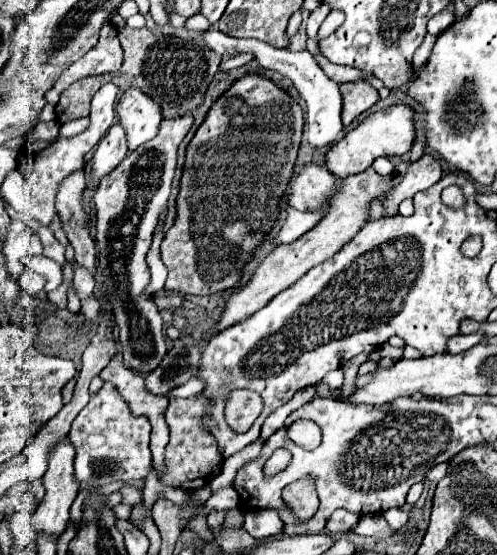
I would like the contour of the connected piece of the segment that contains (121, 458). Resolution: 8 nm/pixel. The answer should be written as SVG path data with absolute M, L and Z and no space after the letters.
M109 382L101 386L97 394L91 396L89 404L77 414L71 424L69 438L77 450L75 476L79 482L89 486L99 486L99 474L105 480L133 480L145 478L151 470L151 450L149 450L151 424L145 416L131 416L129 406L123 402L117 388Z

